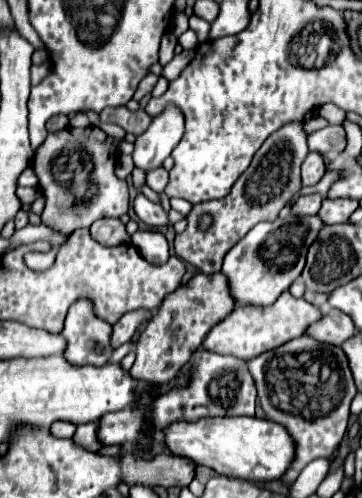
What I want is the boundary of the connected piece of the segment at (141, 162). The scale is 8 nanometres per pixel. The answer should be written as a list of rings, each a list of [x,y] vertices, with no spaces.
[[[167,106],[159,116],[155,116],[149,128],[137,136],[133,162],[141,170],[153,170],[163,164],[163,160],[173,152],[183,136],[183,114],[175,106]]]

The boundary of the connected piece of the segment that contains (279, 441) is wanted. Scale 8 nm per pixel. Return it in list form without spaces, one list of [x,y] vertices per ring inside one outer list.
[[[225,416],[225,418],[203,418],[195,422],[179,420],[163,428],[165,444],[175,456],[187,456],[195,464],[209,466],[229,478],[269,482],[279,480],[295,456],[295,444],[287,430],[271,420],[259,420],[249,416]]]

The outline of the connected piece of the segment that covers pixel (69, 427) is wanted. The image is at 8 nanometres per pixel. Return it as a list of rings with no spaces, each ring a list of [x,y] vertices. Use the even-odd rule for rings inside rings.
[[[53,422],[49,432],[55,434],[57,438],[71,438],[73,432],[75,432],[75,424],[71,424],[71,422]]]

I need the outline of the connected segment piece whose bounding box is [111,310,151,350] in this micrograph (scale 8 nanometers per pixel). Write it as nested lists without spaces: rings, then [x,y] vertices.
[[[137,310],[137,312],[127,312],[115,326],[113,326],[113,332],[111,332],[111,348],[119,348],[121,344],[129,342],[131,336],[135,334],[137,326],[141,322],[147,322],[151,318],[151,312],[147,310]]]

